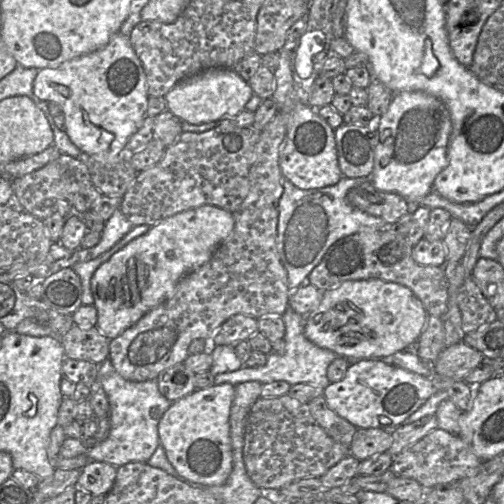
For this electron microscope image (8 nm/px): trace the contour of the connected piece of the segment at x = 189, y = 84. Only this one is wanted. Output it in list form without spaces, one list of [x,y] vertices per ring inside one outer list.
[[[210,68],[176,84],[166,95],[167,110],[181,122],[199,125],[233,117],[244,110],[254,95],[249,83],[234,69]]]

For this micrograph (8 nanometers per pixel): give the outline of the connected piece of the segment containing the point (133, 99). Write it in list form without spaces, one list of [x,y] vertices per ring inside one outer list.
[[[116,33],[106,46],[67,61],[58,67],[38,71],[33,98],[57,103],[63,111],[66,133],[82,152],[102,164],[116,164],[124,157],[129,138],[146,117],[148,94],[143,66],[129,37]]]

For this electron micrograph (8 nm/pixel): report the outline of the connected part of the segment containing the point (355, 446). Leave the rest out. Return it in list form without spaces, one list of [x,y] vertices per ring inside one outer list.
[[[359,428],[353,436],[350,454],[363,461],[387,452],[391,444],[391,432],[380,428]]]

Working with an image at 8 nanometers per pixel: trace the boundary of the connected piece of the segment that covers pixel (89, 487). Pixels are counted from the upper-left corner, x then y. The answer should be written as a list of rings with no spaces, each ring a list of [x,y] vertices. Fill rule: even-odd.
[[[91,461],[81,469],[77,480],[77,490],[89,492],[92,496],[106,496],[112,489],[117,475],[117,468],[113,465]]]

